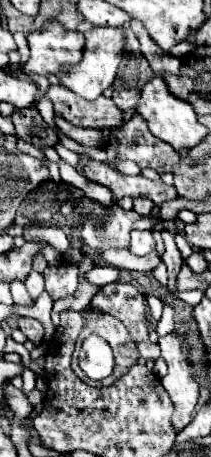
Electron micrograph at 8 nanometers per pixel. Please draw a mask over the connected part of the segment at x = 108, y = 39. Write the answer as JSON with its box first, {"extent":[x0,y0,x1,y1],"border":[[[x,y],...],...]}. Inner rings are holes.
{"extent":[57,28,125,100],"border":[[[93,28],[85,32],[85,52],[83,52],[81,64],[64,65],[57,74],[60,84],[73,90],[75,94],[83,96],[85,100],[95,100],[113,84],[117,68],[123,60],[123,44],[125,44],[125,38],[121,28]]]}

